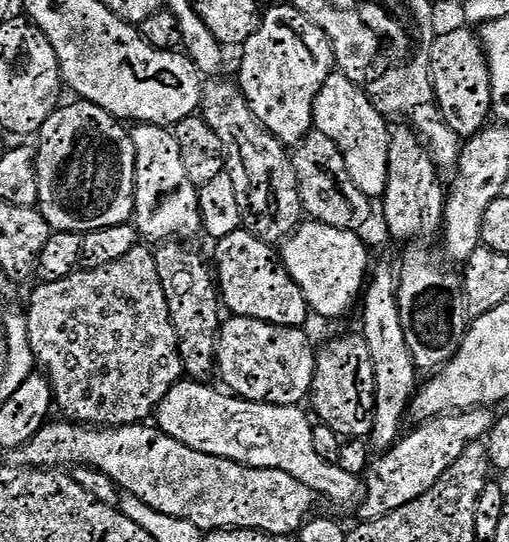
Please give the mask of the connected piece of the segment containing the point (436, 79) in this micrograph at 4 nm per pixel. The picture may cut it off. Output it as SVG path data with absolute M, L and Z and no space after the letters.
M471 28L441 32L432 48L432 86L444 121L462 139L481 132L492 113L492 84L484 42Z

